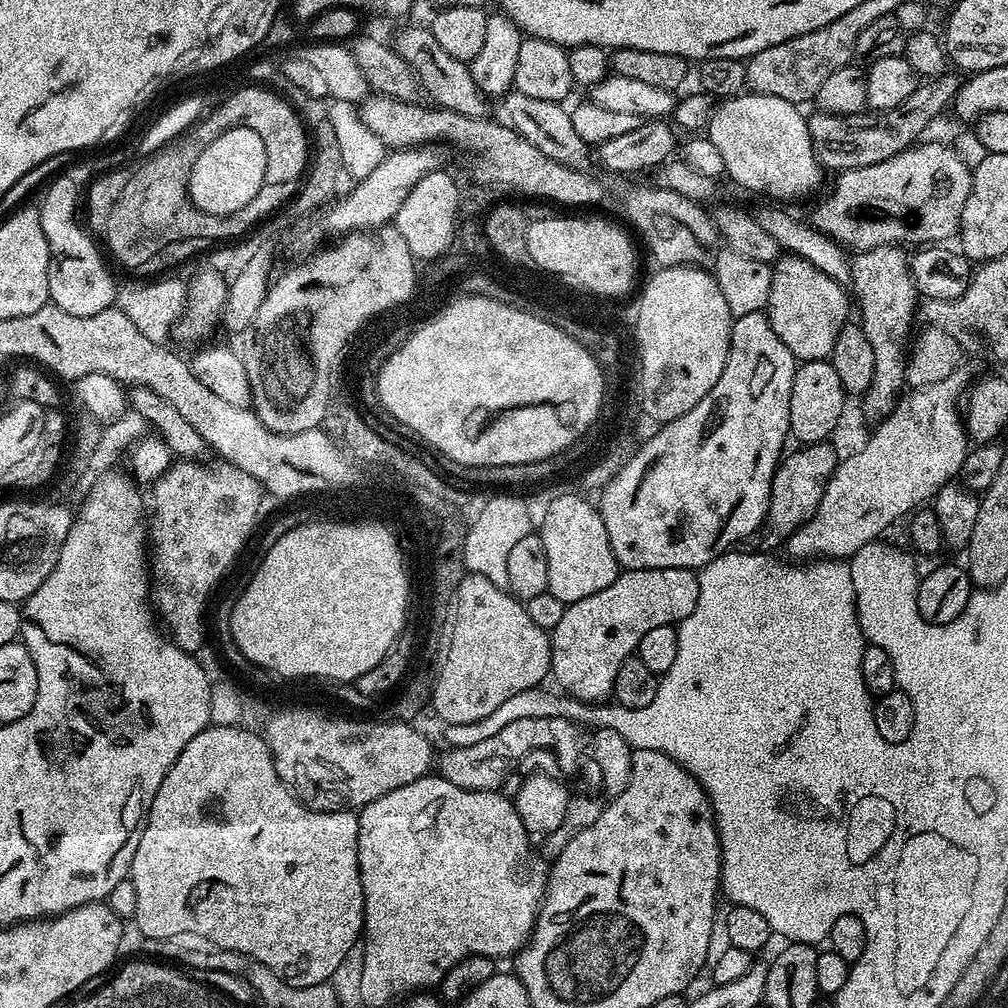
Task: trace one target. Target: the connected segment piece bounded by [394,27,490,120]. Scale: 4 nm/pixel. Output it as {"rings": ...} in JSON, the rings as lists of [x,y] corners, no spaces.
{"rings":[[[427,27],[402,29],[394,39],[394,47],[396,53],[416,71],[423,95],[429,96],[433,105],[448,108],[466,118],[483,120],[489,115],[489,97],[474,82],[471,67],[465,61],[450,58],[450,54],[438,46],[434,34]]]}

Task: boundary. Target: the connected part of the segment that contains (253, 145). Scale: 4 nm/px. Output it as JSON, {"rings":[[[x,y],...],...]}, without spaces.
{"rings":[[[236,128],[226,130],[203,150],[189,176],[188,194],[192,203],[215,216],[234,214],[242,210],[265,185],[266,146],[254,130]]]}

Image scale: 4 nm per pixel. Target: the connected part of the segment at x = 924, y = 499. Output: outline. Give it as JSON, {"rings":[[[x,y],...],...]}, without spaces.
{"rings":[[[964,366],[957,368],[954,374],[950,374],[950,378],[942,382],[934,382],[925,388],[915,389],[908,401],[905,399],[897,403],[892,413],[875,425],[876,433],[874,430],[869,435],[862,450],[837,463],[834,474],[826,486],[826,494],[822,494],[822,502],[818,502],[818,510],[810,518],[810,522],[802,525],[786,541],[786,549],[788,548],[789,554],[792,555],[789,557],[793,561],[808,562],[813,557],[852,557],[858,550],[862,550],[862,546],[879,541],[880,535],[895,520],[903,521],[917,508],[927,505],[938,494],[941,486],[955,481],[960,476],[960,467],[970,451],[966,424],[962,419],[961,409],[959,407],[956,409],[960,395],[962,400],[969,387],[966,368]]]}

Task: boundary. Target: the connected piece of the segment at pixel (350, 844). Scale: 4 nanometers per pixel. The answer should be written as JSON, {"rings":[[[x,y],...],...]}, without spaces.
{"rings":[[[216,725],[204,728],[198,734],[194,734],[194,738],[190,738],[190,742],[186,742],[186,750],[182,750],[182,754],[178,754],[178,758],[174,762],[174,766],[170,766],[170,770],[166,774],[166,778],[162,778],[162,786],[158,786],[158,794],[154,794],[154,798],[147,805],[146,819],[144,827],[140,829],[140,841],[138,842],[138,850],[134,850],[134,858],[132,859],[132,867],[130,869],[130,879],[134,882],[134,891],[138,894],[138,910],[134,917],[134,924],[140,927],[139,935],[141,937],[149,936],[155,940],[171,941],[173,938],[188,938],[184,936],[201,936],[201,941],[207,942],[209,945],[225,948],[231,952],[241,952],[244,956],[254,958],[258,962],[262,962],[262,966],[269,968],[278,978],[282,978],[290,986],[314,986],[331,981],[332,975],[340,968],[340,963],[347,958],[352,952],[352,947],[356,944],[356,939],[361,939],[364,931],[364,895],[362,894],[362,878],[358,870],[358,815],[355,811],[345,810],[342,812],[318,812],[314,808],[309,808],[307,804],[300,803],[293,796],[291,790],[282,782],[282,778],[278,774],[278,770],[274,766],[274,758],[272,752],[268,748],[268,741],[263,735],[260,736],[256,732],[251,732],[252,728],[248,726],[234,725]]]}

